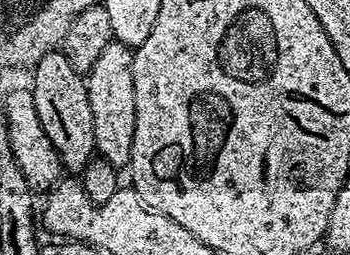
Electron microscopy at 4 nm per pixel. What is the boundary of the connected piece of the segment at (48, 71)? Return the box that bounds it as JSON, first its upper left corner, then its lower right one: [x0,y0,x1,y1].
[31,50,97,173]

